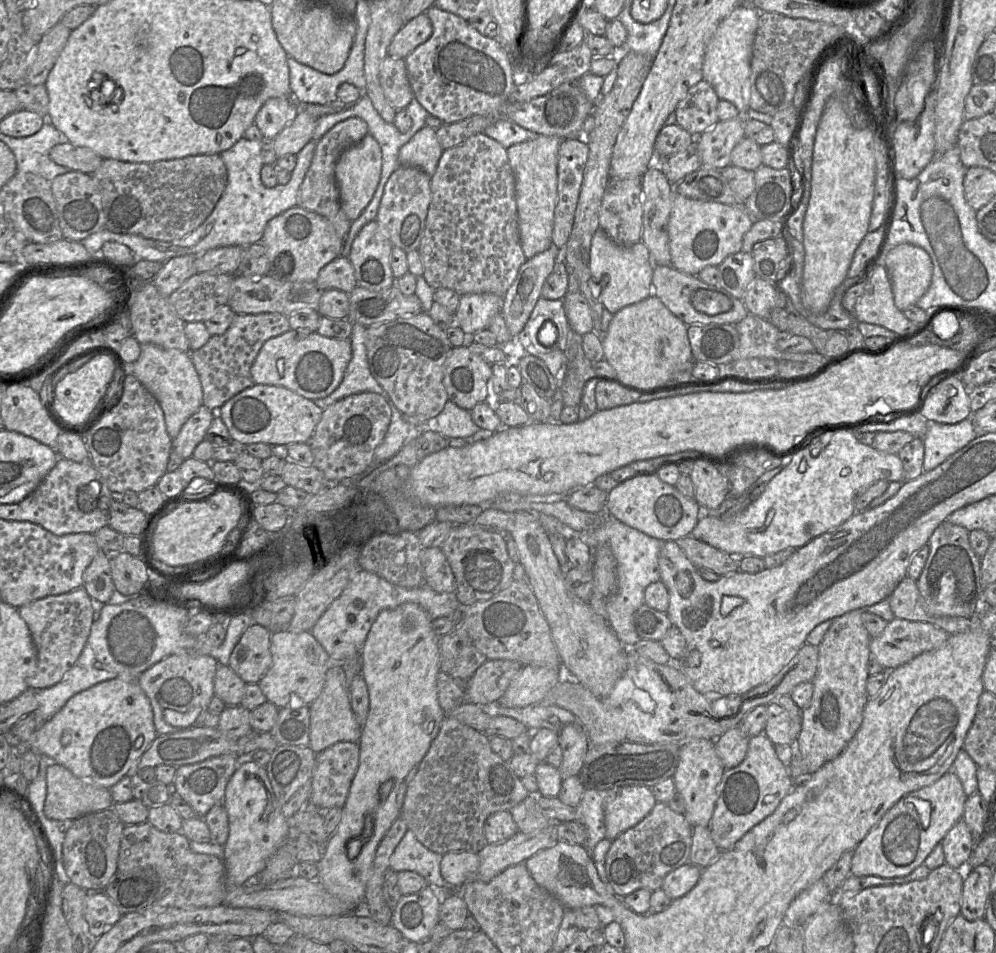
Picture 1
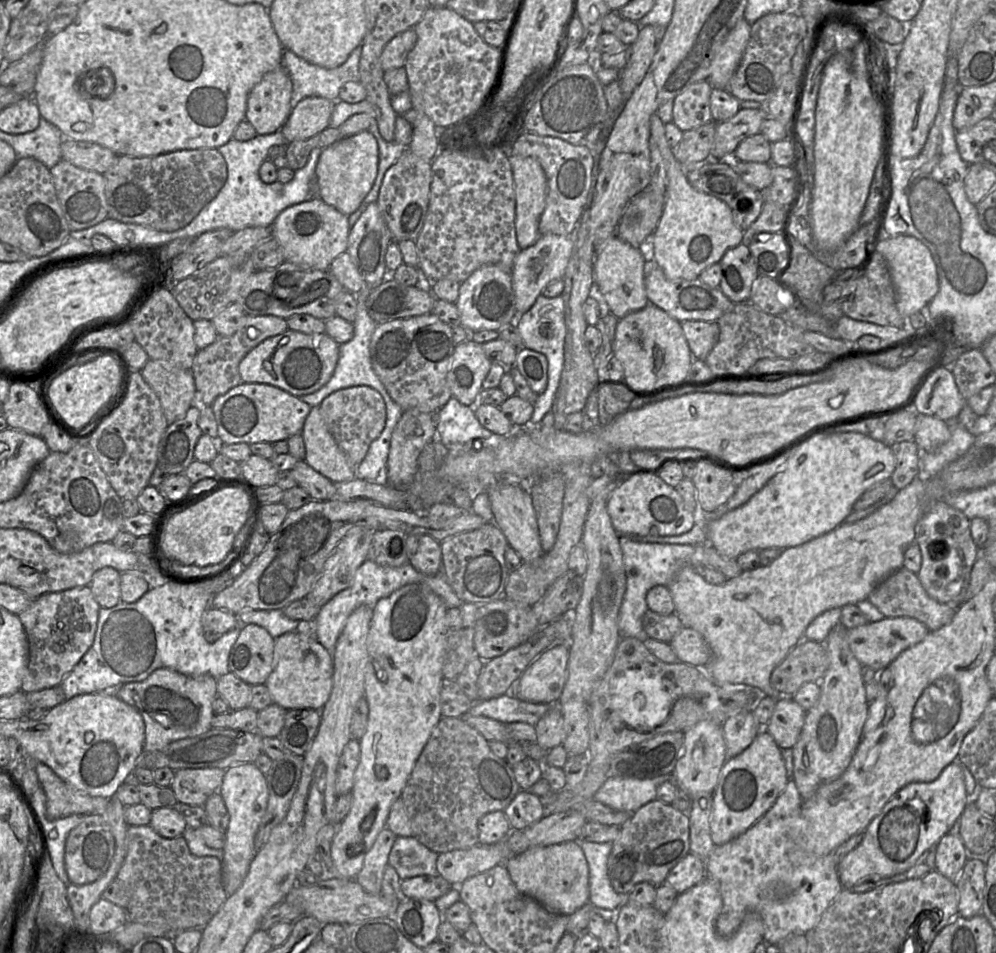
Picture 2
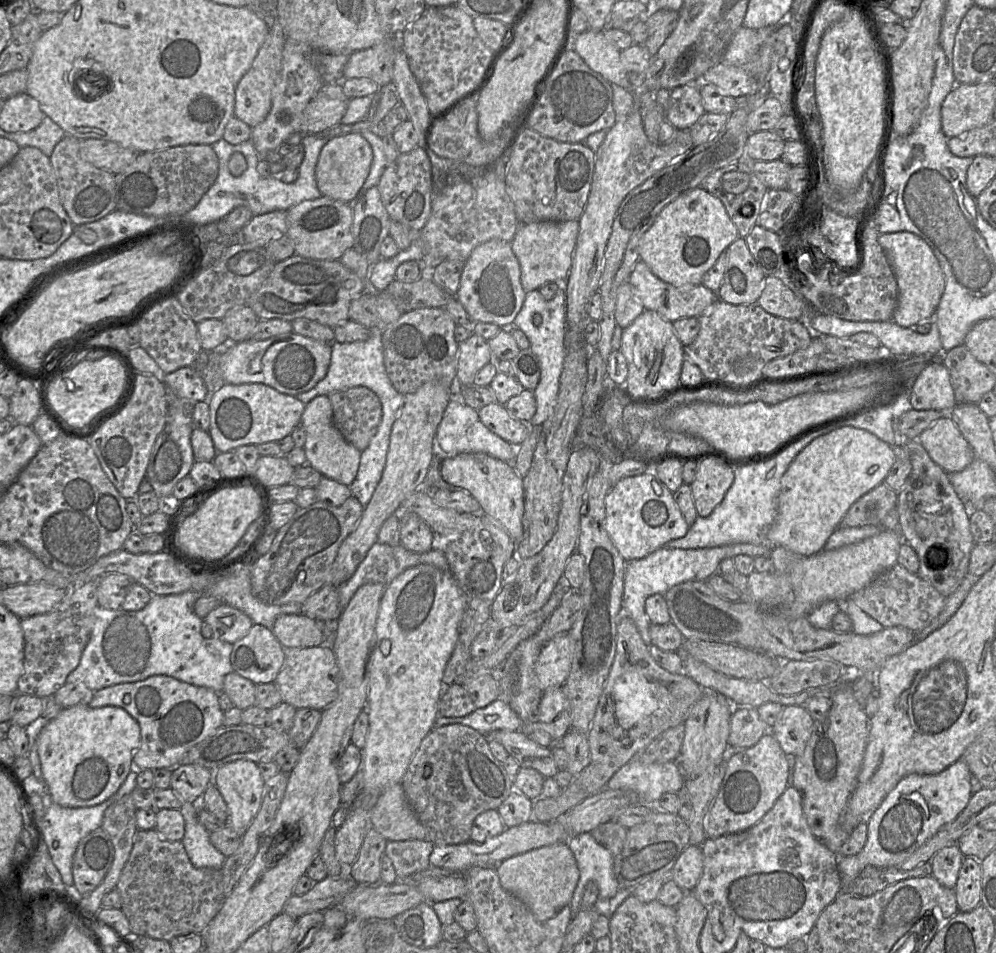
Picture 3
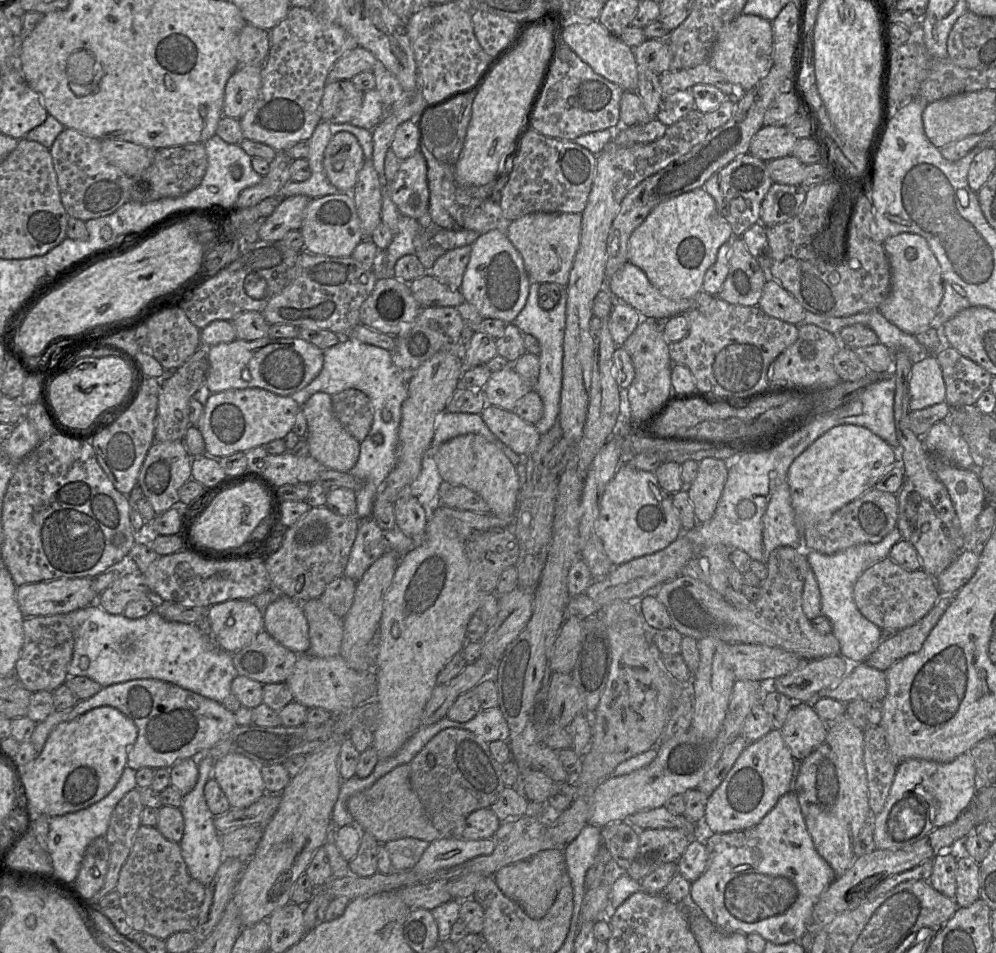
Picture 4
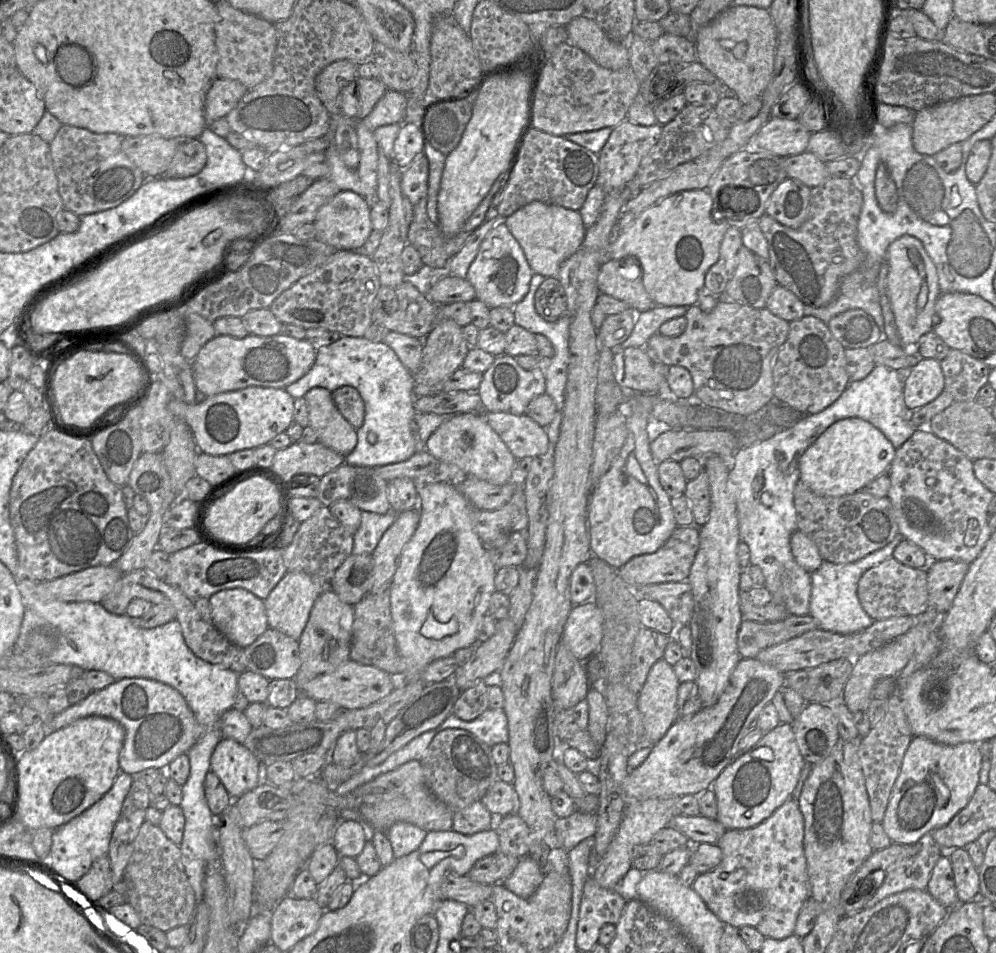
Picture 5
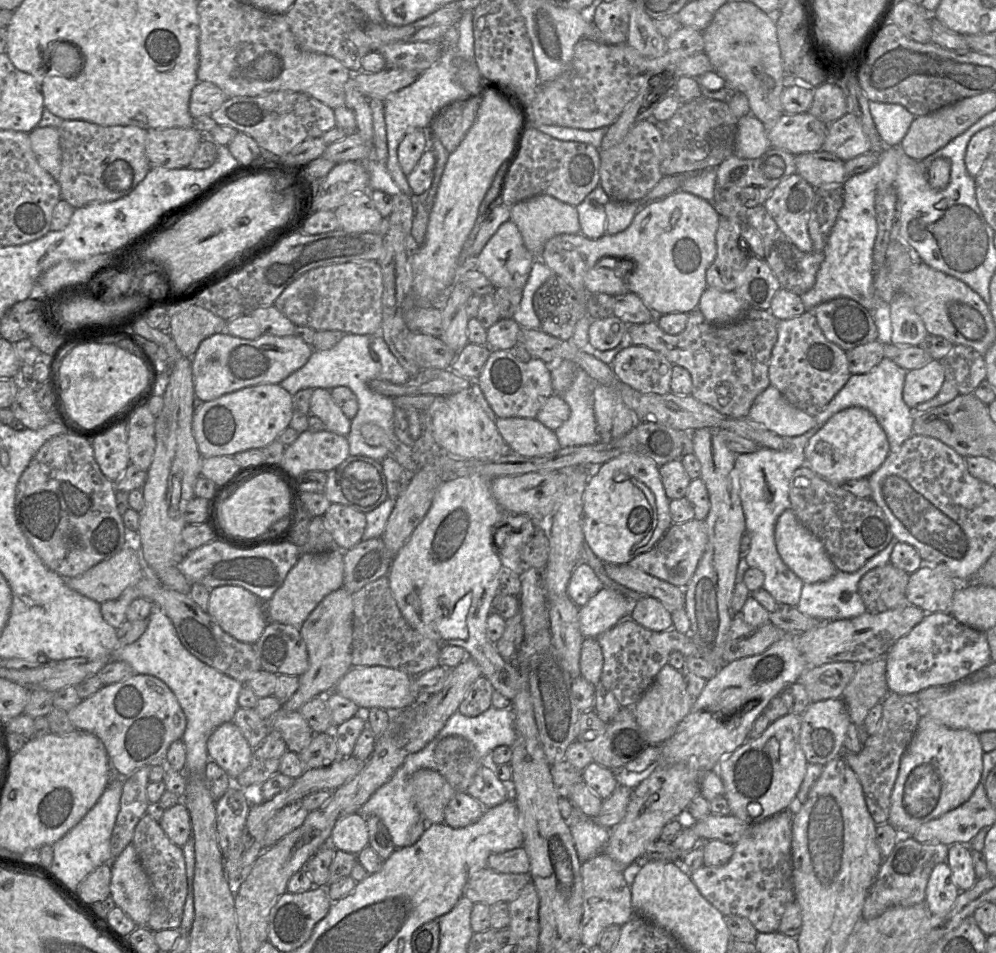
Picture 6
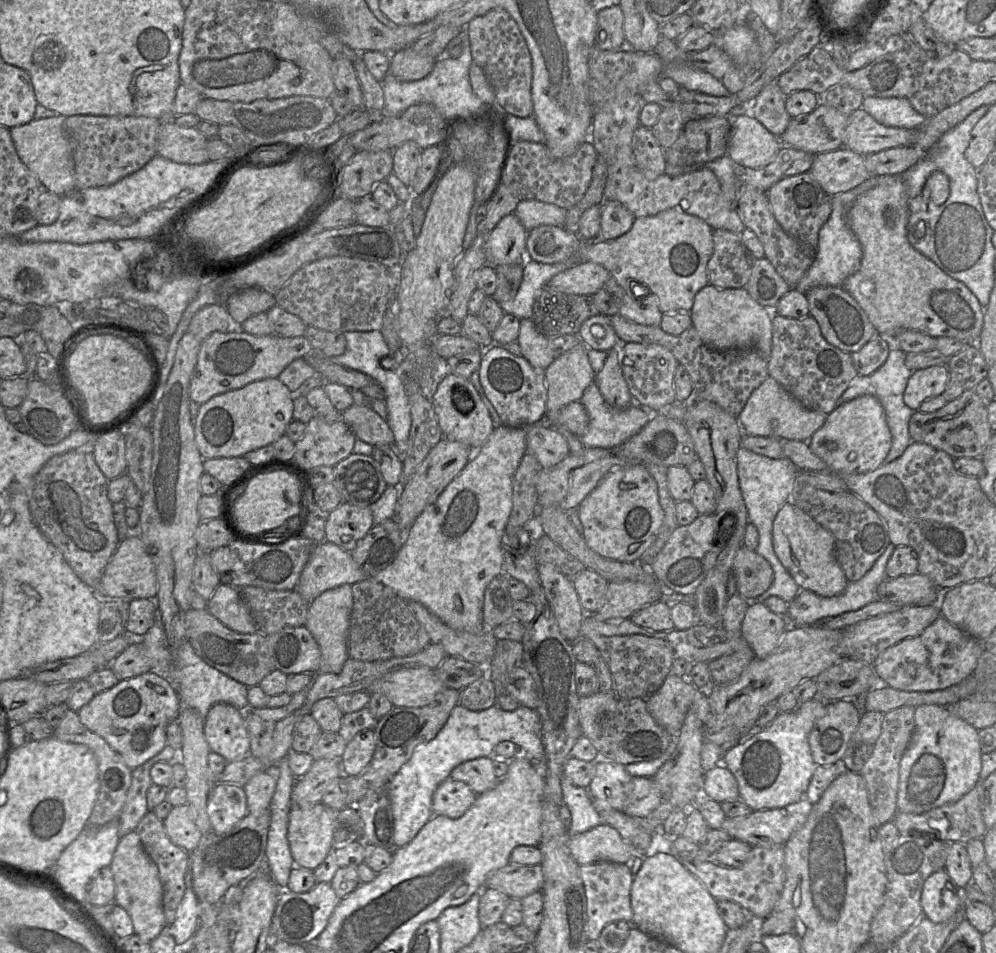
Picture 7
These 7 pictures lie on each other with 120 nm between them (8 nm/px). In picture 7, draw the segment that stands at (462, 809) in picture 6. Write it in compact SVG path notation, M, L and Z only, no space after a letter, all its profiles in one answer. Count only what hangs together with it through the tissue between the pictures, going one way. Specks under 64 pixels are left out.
M445 779L438 785L432 796L434 815L457 819L474 803L477 794L464 782Z

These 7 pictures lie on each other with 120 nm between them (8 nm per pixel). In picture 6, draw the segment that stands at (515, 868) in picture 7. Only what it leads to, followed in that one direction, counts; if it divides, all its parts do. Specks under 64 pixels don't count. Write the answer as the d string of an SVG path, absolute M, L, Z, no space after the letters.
M484 868L469 879L464 887L463 896L473 904L509 903L515 900L522 889L530 882L529 873L499 873L489 868Z

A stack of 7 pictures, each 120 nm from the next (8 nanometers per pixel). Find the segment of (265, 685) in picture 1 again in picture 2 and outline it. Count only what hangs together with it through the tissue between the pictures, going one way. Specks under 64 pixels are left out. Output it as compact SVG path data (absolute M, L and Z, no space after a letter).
M298 631L276 638L274 650L274 668L265 682L273 703L286 710L321 710L328 702L333 688L333 656L314 635Z

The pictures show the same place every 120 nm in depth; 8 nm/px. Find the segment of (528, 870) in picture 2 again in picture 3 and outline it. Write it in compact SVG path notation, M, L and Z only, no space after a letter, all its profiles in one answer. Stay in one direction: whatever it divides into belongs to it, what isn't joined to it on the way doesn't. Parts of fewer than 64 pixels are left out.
M567 842L514 856L498 864L496 869L501 886L527 905L538 922L551 919L562 908L570 905L579 880L577 862Z

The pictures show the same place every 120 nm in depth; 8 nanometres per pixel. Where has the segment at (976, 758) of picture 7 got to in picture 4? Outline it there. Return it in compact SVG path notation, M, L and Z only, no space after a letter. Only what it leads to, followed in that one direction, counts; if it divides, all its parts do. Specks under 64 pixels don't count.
M969 753L949 763L910 758L902 761L882 811L872 816L877 849L906 848L934 829L954 822L967 809L975 794L977 770Z

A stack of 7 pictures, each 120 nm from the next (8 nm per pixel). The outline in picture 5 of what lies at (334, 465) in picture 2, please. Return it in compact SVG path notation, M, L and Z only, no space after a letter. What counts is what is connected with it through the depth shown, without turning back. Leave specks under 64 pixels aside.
M315 387L304 398L309 410L309 426L317 434L318 442L345 457L350 454L357 445L357 429L339 412L332 392Z

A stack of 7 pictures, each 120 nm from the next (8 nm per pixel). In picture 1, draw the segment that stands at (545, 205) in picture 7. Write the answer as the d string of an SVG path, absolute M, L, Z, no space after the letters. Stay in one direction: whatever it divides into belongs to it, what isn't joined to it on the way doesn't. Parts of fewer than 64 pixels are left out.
M552 243L547 250L527 259L504 294L501 314L514 339L527 323L560 251Z

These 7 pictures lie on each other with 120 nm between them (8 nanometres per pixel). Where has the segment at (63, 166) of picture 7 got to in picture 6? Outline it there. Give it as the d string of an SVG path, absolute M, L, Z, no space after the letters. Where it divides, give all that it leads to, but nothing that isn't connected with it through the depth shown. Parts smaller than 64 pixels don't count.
M36 127L29 133L29 138L39 165L58 182L62 167L58 128Z

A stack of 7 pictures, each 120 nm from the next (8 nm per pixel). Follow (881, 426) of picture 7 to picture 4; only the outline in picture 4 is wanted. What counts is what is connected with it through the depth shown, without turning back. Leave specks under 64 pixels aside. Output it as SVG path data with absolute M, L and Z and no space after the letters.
M840 424L816 439L792 462L787 473L800 536L805 526L826 521L841 507L872 489L897 459L897 449L860 425Z

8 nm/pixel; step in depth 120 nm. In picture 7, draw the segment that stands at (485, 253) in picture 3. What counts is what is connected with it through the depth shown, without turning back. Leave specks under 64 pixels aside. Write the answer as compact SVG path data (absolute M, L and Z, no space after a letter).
M514 213L504 216L487 234L484 249L487 264L523 264L527 260L527 230Z

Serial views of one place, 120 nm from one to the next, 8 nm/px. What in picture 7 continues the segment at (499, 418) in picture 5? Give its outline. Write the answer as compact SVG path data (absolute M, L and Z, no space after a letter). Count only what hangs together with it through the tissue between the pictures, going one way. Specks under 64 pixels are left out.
M546 423L527 428L527 452L534 455L543 469L555 466L570 454L565 437Z

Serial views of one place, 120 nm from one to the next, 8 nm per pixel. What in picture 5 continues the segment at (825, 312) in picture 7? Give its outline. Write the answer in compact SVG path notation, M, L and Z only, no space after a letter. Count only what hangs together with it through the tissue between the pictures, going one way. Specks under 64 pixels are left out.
M862 309L846 310L834 316L827 326L845 349L868 348L882 338L872 316Z

